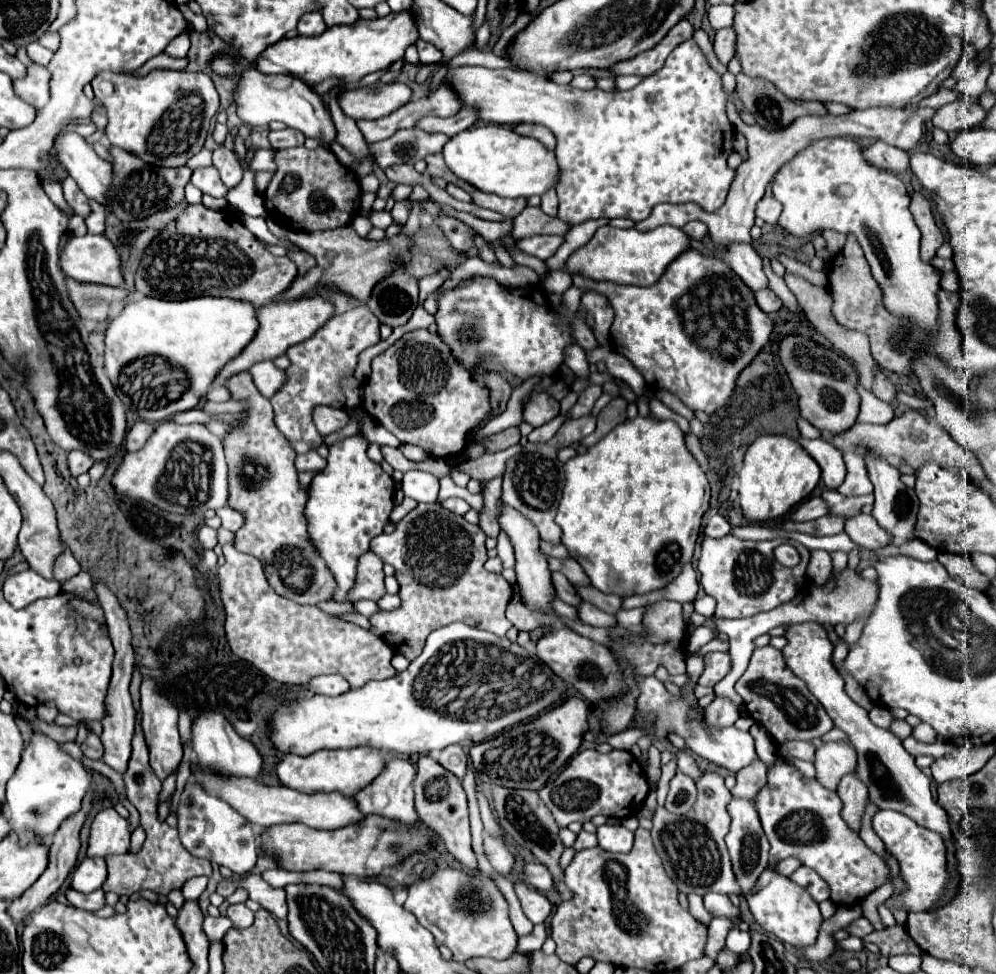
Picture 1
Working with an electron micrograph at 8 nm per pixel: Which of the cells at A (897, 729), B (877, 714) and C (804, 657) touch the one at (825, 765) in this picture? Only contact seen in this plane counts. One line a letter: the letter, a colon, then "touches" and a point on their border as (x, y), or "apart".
A: apart
B: apart
C: touches (855, 756)

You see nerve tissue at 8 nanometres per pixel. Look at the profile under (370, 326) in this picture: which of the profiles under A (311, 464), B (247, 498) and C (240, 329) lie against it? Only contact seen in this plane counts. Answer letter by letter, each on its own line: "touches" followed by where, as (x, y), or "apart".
A: touches (306, 451)
B: touches (280, 430)
C: apart

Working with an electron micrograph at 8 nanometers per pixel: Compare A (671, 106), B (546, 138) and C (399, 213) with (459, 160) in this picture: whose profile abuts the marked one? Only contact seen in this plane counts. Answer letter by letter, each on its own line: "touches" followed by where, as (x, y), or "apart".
A: touches (558, 168)
B: touches (533, 138)
C: apart

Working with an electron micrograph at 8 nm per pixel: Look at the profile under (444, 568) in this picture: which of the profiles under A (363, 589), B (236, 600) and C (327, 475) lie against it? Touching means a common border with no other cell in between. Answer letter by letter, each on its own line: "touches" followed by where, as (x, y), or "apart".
A: touches (378, 556)
B: touches (382, 640)
C: touches (372, 539)

